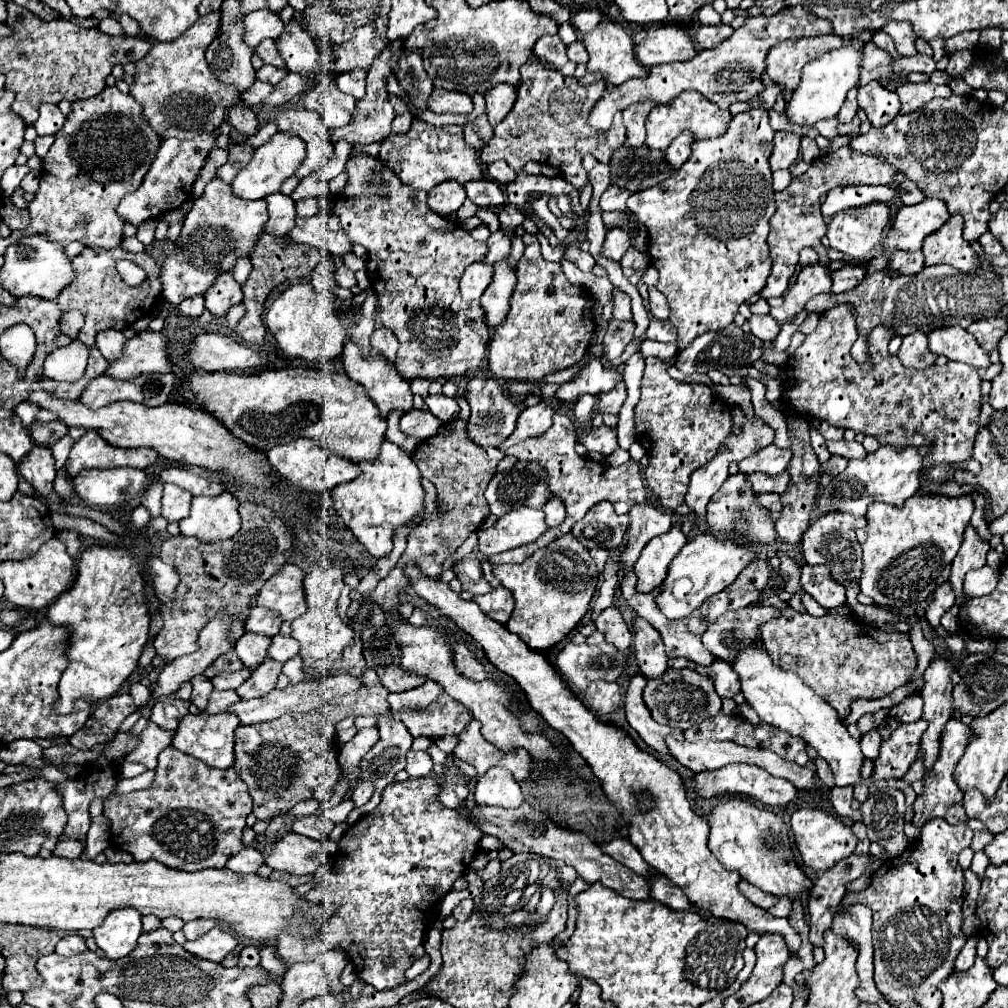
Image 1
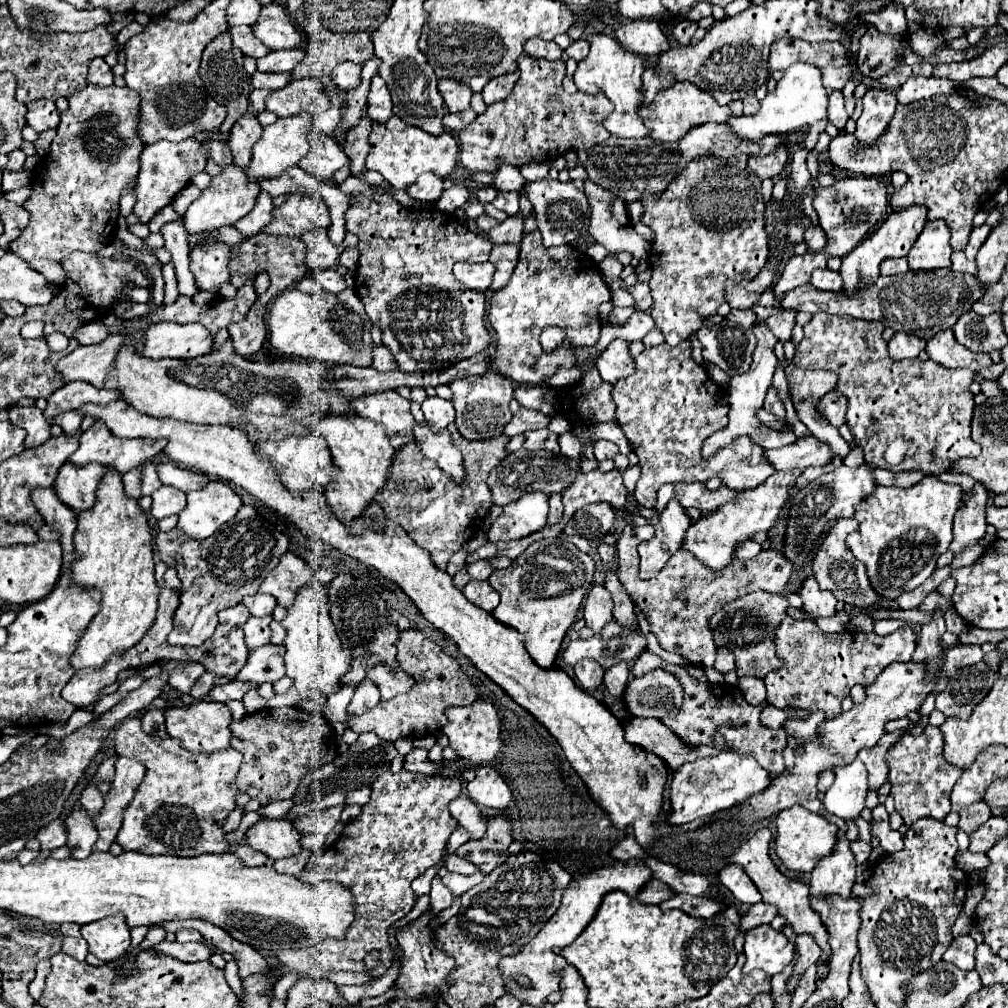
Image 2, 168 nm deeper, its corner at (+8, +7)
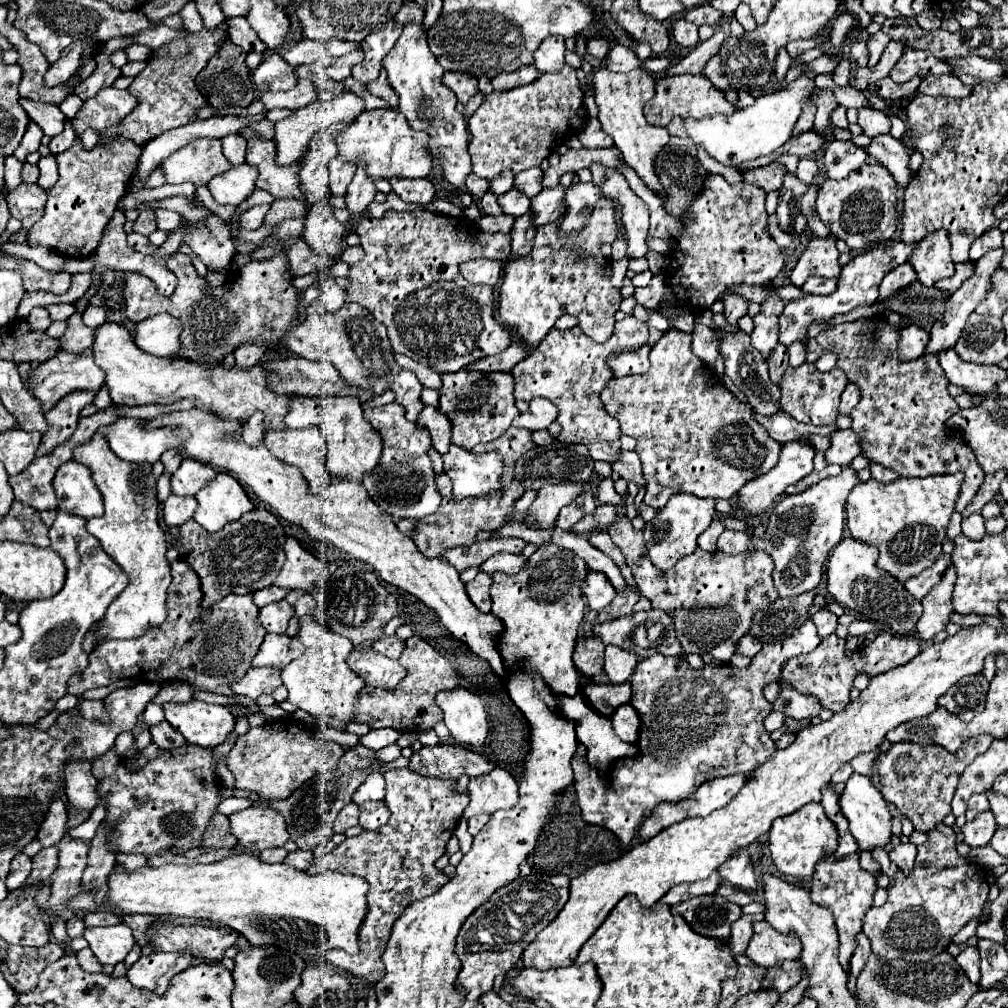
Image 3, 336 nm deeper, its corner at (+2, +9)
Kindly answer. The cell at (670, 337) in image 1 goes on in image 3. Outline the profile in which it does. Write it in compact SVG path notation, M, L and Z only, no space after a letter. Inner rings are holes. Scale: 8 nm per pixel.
M626 316L624 320L616 322L614 334L604 344L592 342L578 326L570 330L552 328L538 344L538 348L512 370L514 398L528 398L524 402L530 402L538 396L548 398L558 408L556 422L562 426L558 440L564 444L586 444L594 460L612 462L616 460L616 452L620 452L620 424L614 416L606 412L600 400L600 392L612 378L612 372L606 366L606 358L612 352L622 352L624 348L638 348L646 342L648 324L636 320L634 316Z

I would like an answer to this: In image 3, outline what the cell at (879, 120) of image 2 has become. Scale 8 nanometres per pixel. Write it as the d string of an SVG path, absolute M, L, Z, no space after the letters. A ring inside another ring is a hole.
M878 134L878 136L872 138L872 142L866 148L866 152L876 162L884 164L892 172L892 176L896 178L896 182L900 186L906 186L912 180L912 172L908 168L908 160L910 160L908 154L910 152L900 140L892 138L890 134Z

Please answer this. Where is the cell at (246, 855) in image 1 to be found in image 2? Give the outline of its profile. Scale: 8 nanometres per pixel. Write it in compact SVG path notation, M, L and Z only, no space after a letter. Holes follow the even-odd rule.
M242 844L242 846L236 848L236 856L238 856L246 866L262 866L262 864L268 862L266 854L262 854L262 852L258 852L258 850L252 850L252 848L246 846L246 844Z

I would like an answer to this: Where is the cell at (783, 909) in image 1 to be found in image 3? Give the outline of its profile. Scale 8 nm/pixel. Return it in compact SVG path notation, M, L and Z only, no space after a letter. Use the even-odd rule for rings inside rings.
M742 916L740 920L736 920L732 924L732 952L734 956L742 954L752 938L752 924L754 924L756 916Z

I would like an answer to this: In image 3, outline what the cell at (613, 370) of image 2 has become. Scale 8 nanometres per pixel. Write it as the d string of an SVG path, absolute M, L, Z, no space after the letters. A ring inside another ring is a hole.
M644 344L636 350L624 350L624 352L616 352L608 362L610 370L614 372L614 376L630 376L630 374L644 374L650 370L650 360L648 360L648 352L650 346Z

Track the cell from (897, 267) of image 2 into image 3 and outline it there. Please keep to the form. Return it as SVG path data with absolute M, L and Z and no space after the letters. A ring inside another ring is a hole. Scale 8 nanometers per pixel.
M904 262L904 264L900 264L900 266L896 266L896 268L892 268L886 276L884 276L884 280L882 280L882 284L880 284L880 300L884 300L884 296L892 296L892 292L898 292L900 288L906 288L908 284L912 284L916 280L916 272L912 270L912 266L908 264L908 262Z

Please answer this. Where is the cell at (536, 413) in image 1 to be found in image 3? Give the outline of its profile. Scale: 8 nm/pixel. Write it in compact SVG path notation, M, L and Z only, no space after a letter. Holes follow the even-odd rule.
M536 398L530 402L530 410L514 420L514 426L534 432L540 428L548 428L554 420L556 420L556 406L550 400Z

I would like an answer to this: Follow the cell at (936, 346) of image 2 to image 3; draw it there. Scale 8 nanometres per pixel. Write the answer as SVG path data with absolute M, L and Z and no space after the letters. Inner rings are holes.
M954 348L942 350L938 354L940 366L946 372L948 380L956 386L966 388L966 392L974 394L986 394L990 392L1000 380L1006 378L1006 372L1000 366L984 366L984 364L972 364L964 362Z

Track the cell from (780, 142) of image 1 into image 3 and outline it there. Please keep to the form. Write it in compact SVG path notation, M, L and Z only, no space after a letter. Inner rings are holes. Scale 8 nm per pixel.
M770 162L768 166L760 166L760 168L746 170L744 172L744 180L750 182L750 184L758 184L766 192L772 192L772 190L780 190L782 188L784 174L786 174L784 164Z

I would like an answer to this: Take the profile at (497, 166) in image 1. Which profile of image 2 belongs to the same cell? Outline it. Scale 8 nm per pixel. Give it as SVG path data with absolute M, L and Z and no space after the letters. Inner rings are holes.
M500 166L498 172L494 174L494 186L502 192L520 192L524 188L526 180L524 176L520 174L518 168L514 166Z

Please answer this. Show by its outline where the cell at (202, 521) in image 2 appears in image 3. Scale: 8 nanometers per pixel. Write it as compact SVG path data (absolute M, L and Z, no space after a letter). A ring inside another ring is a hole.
M218 474L210 484L206 484L198 494L198 508L194 512L194 520L208 532L218 532L222 530L228 522L238 520L244 512L250 512L254 508L254 504L250 502L250 498L246 496L244 488L238 484L236 478L228 476L228 474Z

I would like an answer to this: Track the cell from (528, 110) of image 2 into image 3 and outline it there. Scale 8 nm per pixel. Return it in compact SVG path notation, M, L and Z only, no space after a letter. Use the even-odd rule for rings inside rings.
M564 64L556 74L542 74L528 86L520 86L508 92L492 92L484 96L482 106L468 118L468 152L472 158L472 172L480 178L492 180L502 170L512 170L514 174L528 170L532 166L540 166L558 146L562 146L568 138L580 134L586 122L586 108L584 108L584 92L580 90L578 78L570 64Z

